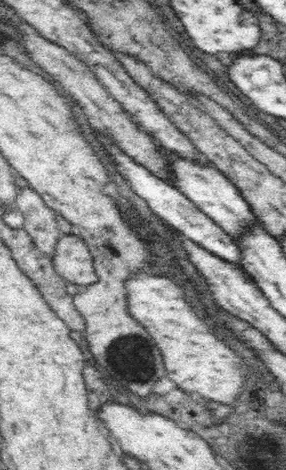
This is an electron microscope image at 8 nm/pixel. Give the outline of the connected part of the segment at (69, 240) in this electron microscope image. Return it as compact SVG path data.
M77 232L62 234L56 244L56 252L51 258L55 271L61 278L79 285L81 289L98 280L93 265L94 256Z

